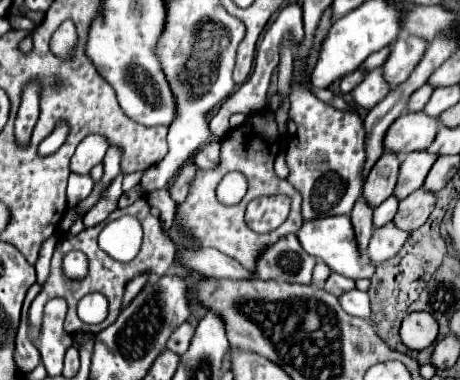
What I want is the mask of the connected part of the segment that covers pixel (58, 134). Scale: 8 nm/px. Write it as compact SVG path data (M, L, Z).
M60 122L56 126L56 130L46 137L38 147L38 156L50 156L54 154L66 140L66 132L68 132L68 126L64 122Z

